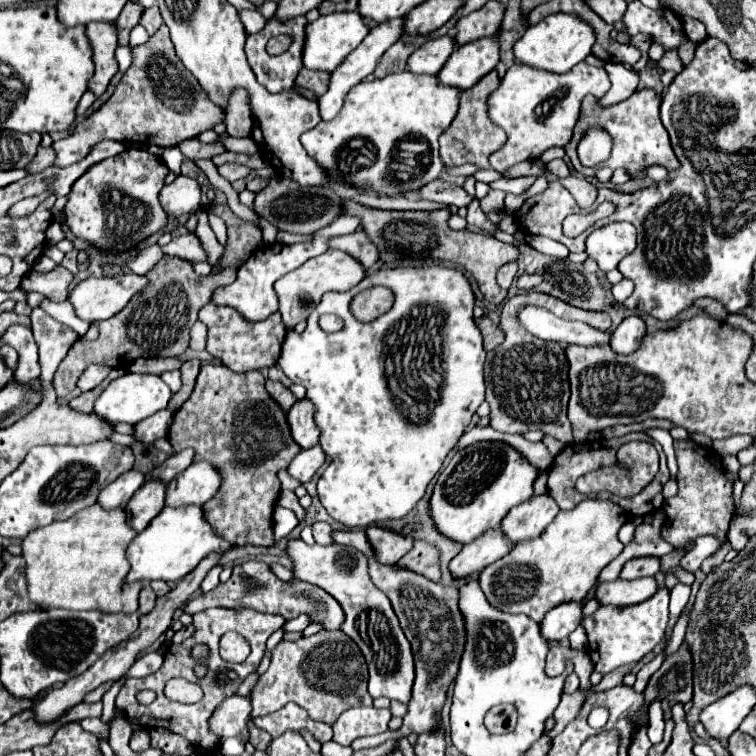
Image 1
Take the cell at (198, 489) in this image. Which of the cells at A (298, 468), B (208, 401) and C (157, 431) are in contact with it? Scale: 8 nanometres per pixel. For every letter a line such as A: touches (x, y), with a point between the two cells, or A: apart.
A: apart
B: touches (219, 478)
C: apart

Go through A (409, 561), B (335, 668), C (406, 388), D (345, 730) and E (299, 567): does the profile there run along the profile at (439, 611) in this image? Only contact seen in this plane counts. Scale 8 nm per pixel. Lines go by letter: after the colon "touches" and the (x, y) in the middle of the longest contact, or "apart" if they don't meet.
A: touches (417, 574)
B: apart
C: touches (353, 528)
D: touches (368, 736)
E: touches (391, 606)

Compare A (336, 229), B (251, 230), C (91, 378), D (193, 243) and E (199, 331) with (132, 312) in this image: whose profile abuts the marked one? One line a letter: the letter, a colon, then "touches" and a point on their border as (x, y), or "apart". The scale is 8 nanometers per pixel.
A: touches (224, 285)
B: touches (224, 268)
C: touches (88, 366)
D: touches (180, 258)
E: touches (189, 334)

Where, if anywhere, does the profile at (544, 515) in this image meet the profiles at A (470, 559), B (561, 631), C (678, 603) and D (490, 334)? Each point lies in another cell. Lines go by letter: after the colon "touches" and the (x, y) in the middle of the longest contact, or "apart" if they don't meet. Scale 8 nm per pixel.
A: touches (505, 537)
B: apart
C: apart
D: apart

